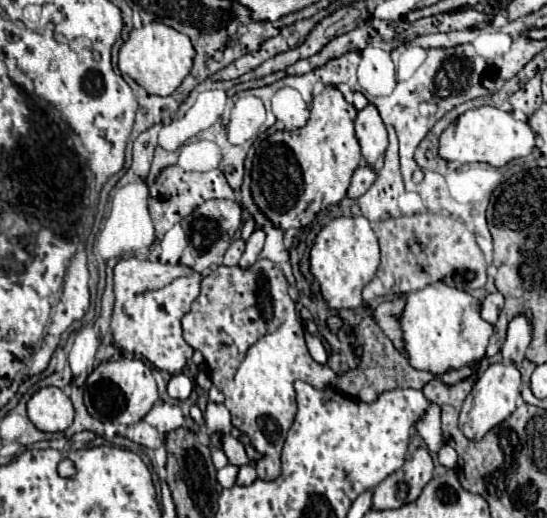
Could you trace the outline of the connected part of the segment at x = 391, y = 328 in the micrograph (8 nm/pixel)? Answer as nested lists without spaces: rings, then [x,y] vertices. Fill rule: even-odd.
[[[381,302],[371,312],[373,320],[395,342],[395,348],[401,354],[405,354],[405,346],[403,346],[403,338],[401,338],[401,330],[399,330],[399,314],[403,312],[403,306],[405,306],[405,302]]]

